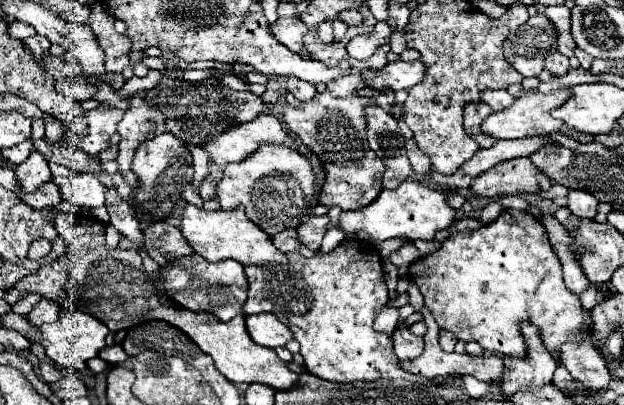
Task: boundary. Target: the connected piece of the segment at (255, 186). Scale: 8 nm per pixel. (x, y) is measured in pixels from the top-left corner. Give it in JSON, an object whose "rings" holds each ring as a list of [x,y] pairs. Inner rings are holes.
{"rings":[[[279,145],[259,147],[251,159],[225,167],[217,187],[221,209],[229,211],[243,205],[247,217],[269,235],[277,235],[287,227],[299,227],[311,219],[319,205],[319,193],[321,187],[311,163],[301,153]]]}

